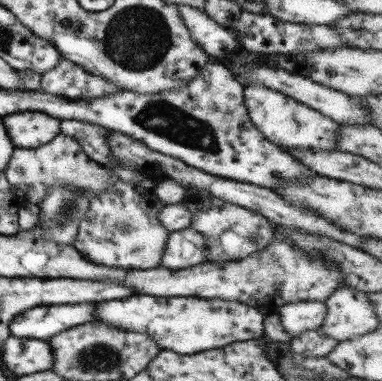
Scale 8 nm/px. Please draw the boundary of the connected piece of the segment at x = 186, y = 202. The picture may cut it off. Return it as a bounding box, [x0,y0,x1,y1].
[181,189,274,263]

